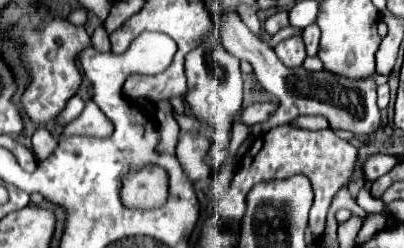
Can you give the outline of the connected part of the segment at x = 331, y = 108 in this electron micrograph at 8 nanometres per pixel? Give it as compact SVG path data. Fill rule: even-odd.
M232 18L232 22L218 22L218 34L222 38L224 48L232 56L252 64L254 74L256 74L258 82L262 84L262 88L280 100L280 108L278 108L280 112L274 114L270 120L253 126L248 126L240 121L235 121L236 123L233 124L228 148L230 157L222 165L219 174L212 180L217 183L216 210L220 210L220 200L230 190L236 168L240 164L240 161L236 162L233 159L233 155L249 134L252 133L254 136L260 136L260 134L268 132L270 128L280 126L280 124L288 124L296 116L302 116L302 114L324 116L330 122L330 128L334 128L334 130L350 130L356 136L368 136L368 134L372 134L380 126L380 110L378 110L378 104L376 104L376 84L374 84L374 78L358 80L356 82L356 80L342 80L342 76L334 76L334 74L330 74L326 70L308 72L302 66L300 68L288 68L288 66L284 66L278 60L278 56L268 46L268 42L262 42L260 38L256 38L246 28L246 24L240 18Z

